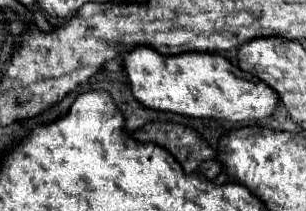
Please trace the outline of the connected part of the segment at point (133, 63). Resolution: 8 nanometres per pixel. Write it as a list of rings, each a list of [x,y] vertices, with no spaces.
[[[138,47],[124,55],[124,67],[128,71],[130,89],[136,101],[154,111],[236,123],[264,121],[272,117],[280,105],[274,89],[216,53],[184,53],[178,57],[162,57],[154,49]]]

